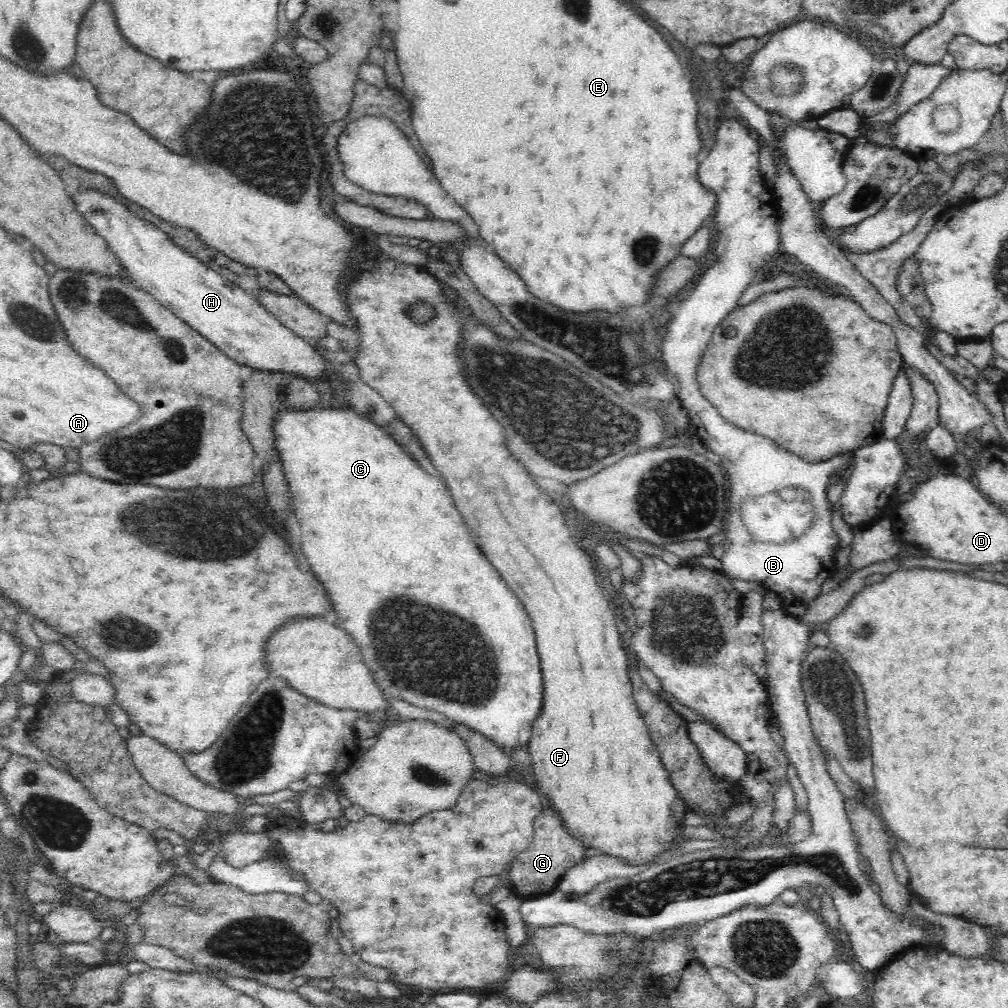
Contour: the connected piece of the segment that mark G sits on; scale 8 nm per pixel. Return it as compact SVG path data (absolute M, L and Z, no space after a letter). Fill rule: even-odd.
M550 808L540 811L540 816L534 820L534 842L511 861L509 870L511 891L522 900L540 898L557 889L560 877L569 868L582 861L586 846L580 839L576 839L570 831L564 828L563 820Z

